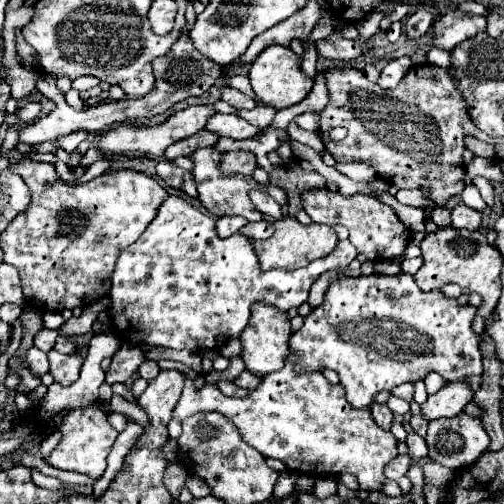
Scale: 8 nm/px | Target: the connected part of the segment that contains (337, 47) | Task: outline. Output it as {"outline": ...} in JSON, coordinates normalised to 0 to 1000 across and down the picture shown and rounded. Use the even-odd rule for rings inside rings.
{"outline":[[[663,63],[655,75],[631,79],[631,107],[651,119],[694,123],[718,111],[718,95],[706,79],[683,79],[671,63]]]}

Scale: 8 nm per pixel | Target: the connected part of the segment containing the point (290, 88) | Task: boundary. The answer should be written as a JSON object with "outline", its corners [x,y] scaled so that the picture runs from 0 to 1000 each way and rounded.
{"outline":[[[536,91],[528,95],[504,123],[500,123],[500,135],[496,135],[496,171],[504,179],[504,187],[532,210],[556,218],[556,214],[575,214],[591,202],[599,202],[611,183],[619,179],[623,171],[623,159],[615,151],[603,147],[599,131],[595,131],[595,115],[575,99],[575,95],[563,95],[563,91]]]}

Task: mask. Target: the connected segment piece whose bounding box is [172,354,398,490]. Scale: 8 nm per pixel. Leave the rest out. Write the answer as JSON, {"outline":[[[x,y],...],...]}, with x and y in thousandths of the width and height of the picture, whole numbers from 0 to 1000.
{"outline":[[[575,702],[567,710],[567,726],[552,738],[524,746],[516,766],[508,774],[500,774],[488,790],[452,790],[429,766],[417,766],[417,762],[389,770],[385,754],[377,754],[369,746],[361,790],[357,790],[353,806],[345,810],[341,825],[369,833],[381,821],[429,813],[429,817],[452,825],[456,833],[464,833],[484,877],[492,877],[500,889],[508,889],[524,905],[560,913],[571,933],[603,937],[603,940],[619,940],[619,944],[665,944],[677,942],[679,937],[694,937],[710,948],[714,972],[754,972],[754,960],[762,952],[762,925],[790,905],[786,869],[778,865],[778,857],[758,853],[738,833],[730,810],[702,810],[687,794],[683,770],[675,762],[659,766],[635,738],[591,746],[579,726],[583,714],[587,714],[587,706]]]}

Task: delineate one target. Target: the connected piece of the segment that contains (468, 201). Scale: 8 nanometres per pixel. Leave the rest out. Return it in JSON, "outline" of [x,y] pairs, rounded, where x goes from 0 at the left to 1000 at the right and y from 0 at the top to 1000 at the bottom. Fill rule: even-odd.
{"outline":[[[929,365],[921,377],[917,377],[917,397],[921,397],[921,405],[925,409],[933,409],[933,413],[940,413],[940,417],[948,417],[948,421],[960,421],[968,409],[964,409],[964,401],[956,397],[956,389],[952,389],[952,381],[948,381],[948,373],[940,369],[940,365]]]}

